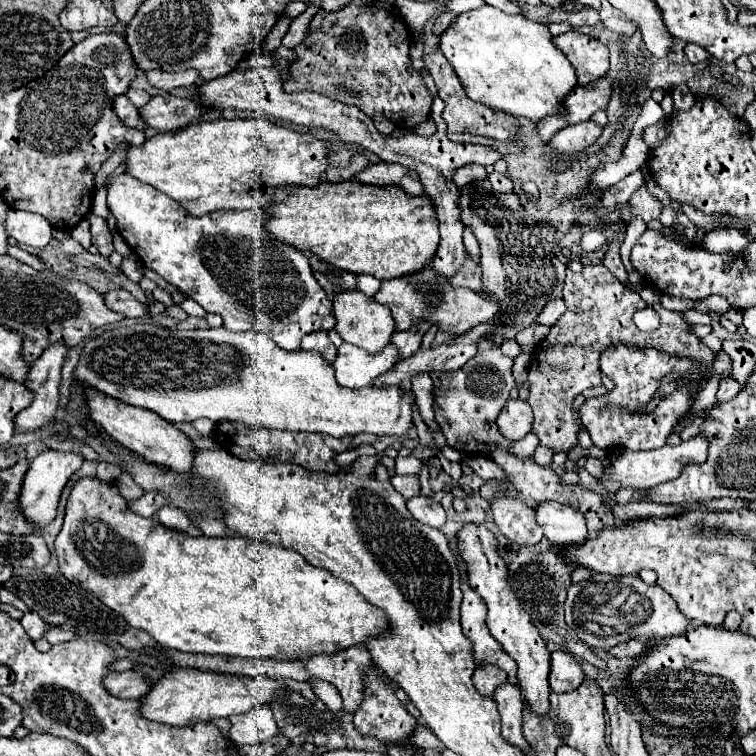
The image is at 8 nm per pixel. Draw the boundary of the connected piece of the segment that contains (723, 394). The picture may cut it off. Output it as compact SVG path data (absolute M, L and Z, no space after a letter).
M727 377L719 381L719 391L717 391L717 401L729 401L735 397L735 393L741 391L741 385L735 381L735 377Z

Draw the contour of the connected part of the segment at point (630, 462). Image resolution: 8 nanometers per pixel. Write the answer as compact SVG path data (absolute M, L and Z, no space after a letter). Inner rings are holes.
M701 435L691 437L689 441L683 441L675 447L659 447L659 449L651 449L651 451L615 451L611 455L611 465L605 467L603 475L599 477L599 483L609 491L609 495L615 495L619 491L619 487L633 487L633 489L649 489L655 487L659 483L667 483L675 477L679 477L681 469L687 463L703 463L707 459L707 439L703 439Z

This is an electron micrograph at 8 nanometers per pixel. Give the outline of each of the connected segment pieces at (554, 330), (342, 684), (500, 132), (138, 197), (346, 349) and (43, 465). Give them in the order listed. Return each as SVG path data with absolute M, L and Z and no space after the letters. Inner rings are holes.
M589 265L581 273L567 271L563 301L567 311L559 321L549 329L547 337L537 345L535 355L529 363L529 399L527 403L533 409L535 423L533 433L539 437L539 445L549 447L553 453L567 453L577 447L577 433L583 423L577 411L573 411L573 399L584 389L602 385L599 371L599 355L613 341L631 341L643 347L655 347L663 353L677 357L691 357L695 367L699 363L711 363L715 353L703 345L699 337L689 333L689 323L683 319L681 311L669 311L661 303L655 303L653 309L661 317L661 327L655 329L655 335L641 333L633 323L633 313L645 309L647 303L639 293L627 289L605 265Z
M349 647L349 651L339 651L335 655L315 655L307 661L307 671L335 685L343 697L343 711L353 713L363 701L363 673L367 667L375 665L365 647Z
M435 47L433 53L425 55L425 69L431 73L435 85L437 85L437 95L443 99L445 109L443 109L443 119L447 119L447 131L449 133L471 133L471 135L483 135L483 137L491 137L497 141L513 141L519 133L519 121L503 111L493 111L485 105L479 105L475 101L471 101L463 89L463 85L459 83L457 75L453 73L453 69L449 67L447 59L443 57L443 53L439 51L439 47Z
M119 173L111 179L107 205L117 219L117 231L137 253L141 263L173 283L185 297L195 299L207 313L219 313L227 331L261 331L281 349L297 351L307 333L317 329L331 331L335 327L333 303L329 303L327 293L313 277L307 257L295 251L295 247L287 247L267 235L265 209L211 211L211 215L191 217L171 197L155 191L151 185L139 183L139 179L127 173Z
M343 343L339 347L339 355L333 365L335 365L335 375L339 385L361 389L371 385L379 375L387 373L399 361L401 361L401 353L393 343L389 343L383 351L375 355L351 343Z
M49 449L49 451L43 451L41 455L37 455L29 463L29 469L23 477L23 487L19 491L17 507L19 507L21 515L25 515L29 519L29 523L33 523L39 529L47 527L57 517L59 497L61 497L67 481L71 479L71 475L81 467L81 463L83 463L83 457L77 453L59 453L59 451Z

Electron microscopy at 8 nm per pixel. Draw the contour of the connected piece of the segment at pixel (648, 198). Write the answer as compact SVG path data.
M641 185L627 201L627 207L631 209L631 219L643 219L645 223L657 221L661 215L661 201L649 193L645 185Z

